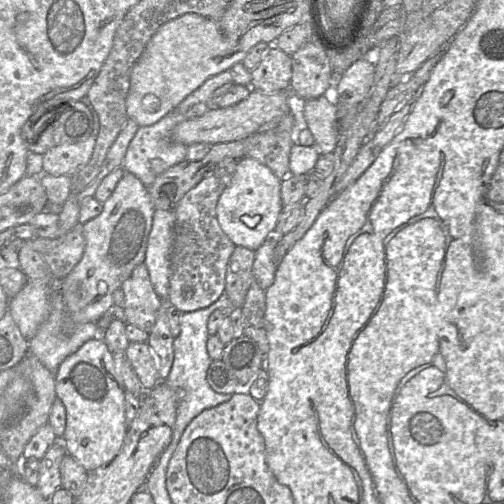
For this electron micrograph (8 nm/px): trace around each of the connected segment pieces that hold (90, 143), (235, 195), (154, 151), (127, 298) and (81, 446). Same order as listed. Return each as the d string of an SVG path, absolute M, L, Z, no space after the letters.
M96 137L84 141L66 143L49 149L42 157L43 174L71 176L90 160Z
M247 156L238 160L231 183L220 195L216 206L219 225L235 246L256 251L273 235L283 209L280 190L281 180L267 166Z
M174 109L158 122L139 127L128 145L123 160L123 170L135 175L148 188L153 184L158 175L170 167L185 161L187 146L173 141L171 130L186 119L185 114L181 114Z
M144 263L137 265L120 288L124 293L124 303L121 309L116 309L115 317L121 317L126 323L132 324L144 332L150 333L152 330L157 314L164 302L155 292L150 281L147 267Z
M99 336L67 357L56 373L56 396L66 409L66 428L58 441L88 472L108 465L118 455L129 426L125 418L125 389L116 372L116 357L123 356L115 356Z

